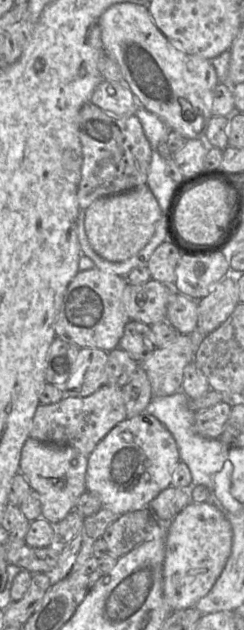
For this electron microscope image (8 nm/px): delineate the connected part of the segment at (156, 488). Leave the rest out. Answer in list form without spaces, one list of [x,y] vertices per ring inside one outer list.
[[[147,413],[127,417],[87,456],[86,490],[99,497],[102,508],[117,515],[148,509],[149,503],[171,486],[172,474],[179,462],[177,443],[163,423]]]

